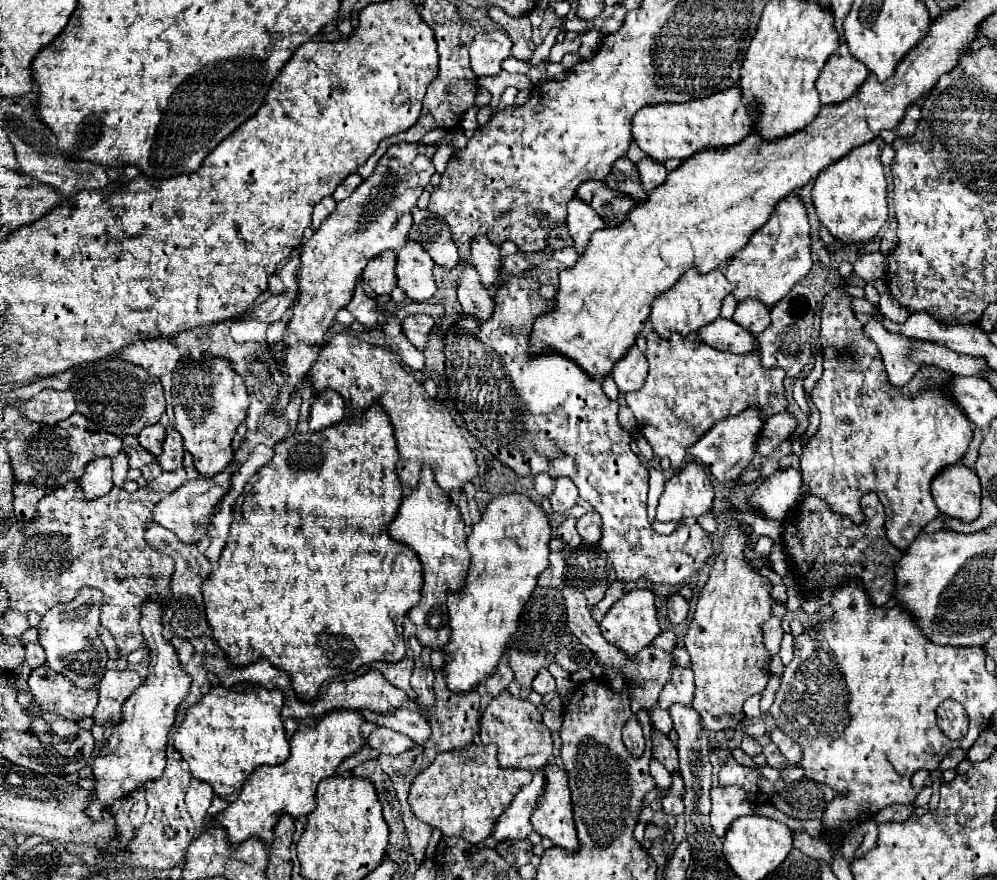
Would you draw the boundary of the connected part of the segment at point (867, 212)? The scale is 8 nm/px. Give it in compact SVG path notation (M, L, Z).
M880 137L849 151L835 165L821 171L817 177L811 199L819 221L829 229L829 233L845 243L871 241L879 229L889 219L887 209L887 181L881 164L880 154L884 146Z

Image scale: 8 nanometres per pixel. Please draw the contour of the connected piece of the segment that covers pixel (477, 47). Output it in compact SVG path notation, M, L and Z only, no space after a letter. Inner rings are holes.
M505 31L495 33L481 33L475 35L471 47L471 69L477 77L481 75L497 75L501 71L501 63L505 57L511 55L511 39Z

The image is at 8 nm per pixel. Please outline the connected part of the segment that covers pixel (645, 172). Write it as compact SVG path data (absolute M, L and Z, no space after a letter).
M645 157L637 165L637 169L639 169L639 179L641 179L645 191L653 191L655 187L665 183L665 179L667 179L667 169L661 163L657 163L657 161L649 159L649 157Z

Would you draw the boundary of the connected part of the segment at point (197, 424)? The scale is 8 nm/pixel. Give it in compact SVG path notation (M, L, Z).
M203 353L201 357L185 357L171 373L173 377L173 409L175 429L183 437L185 449L193 455L195 467L205 477L211 477L233 461L231 439L247 415L249 391L241 375L235 373L231 361L219 355Z

